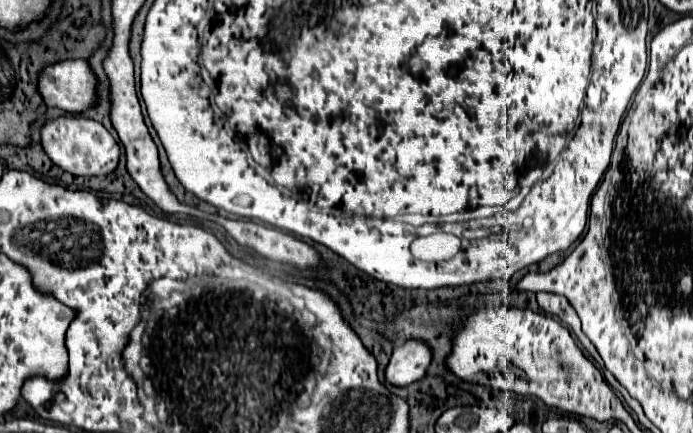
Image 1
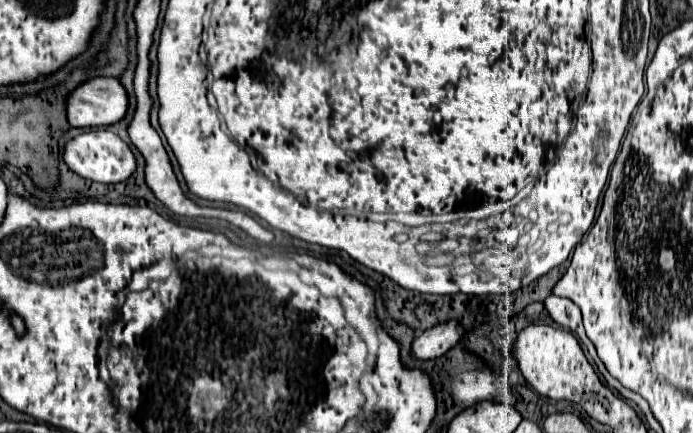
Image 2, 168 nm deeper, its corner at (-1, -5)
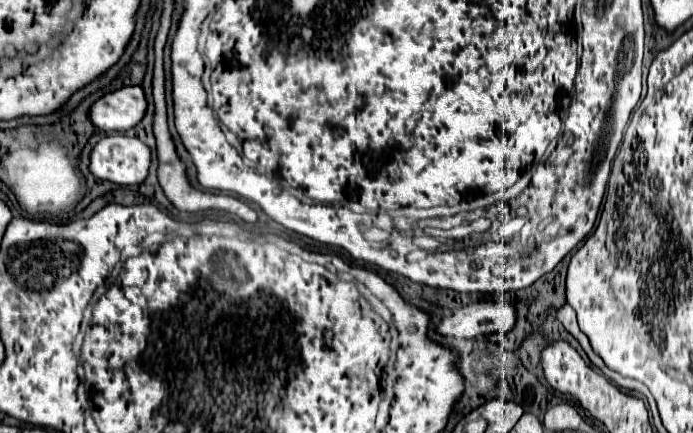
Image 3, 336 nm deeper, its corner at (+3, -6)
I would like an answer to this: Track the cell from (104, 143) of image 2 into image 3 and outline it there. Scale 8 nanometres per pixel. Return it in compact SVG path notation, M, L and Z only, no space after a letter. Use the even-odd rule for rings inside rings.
M123 133L103 137L89 155L89 171L101 181L117 185L141 183L147 177L149 163L149 147Z

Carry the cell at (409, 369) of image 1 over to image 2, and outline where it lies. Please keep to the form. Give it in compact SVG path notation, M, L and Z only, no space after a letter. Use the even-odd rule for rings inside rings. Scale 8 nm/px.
M449 320L445 324L437 324L437 326L425 330L419 338L415 338L413 354L419 360L431 360L431 358L437 358L437 356L445 354L447 350L451 350L459 342L461 342L459 322Z

